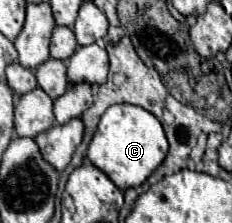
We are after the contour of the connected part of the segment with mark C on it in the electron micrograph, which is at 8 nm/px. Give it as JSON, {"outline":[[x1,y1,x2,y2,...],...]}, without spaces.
{"outline":[[111,105,101,121,99,127,89,143,87,159,101,169,119,189,139,187,165,159,169,151,169,143,163,131,161,121,137,105]]}

